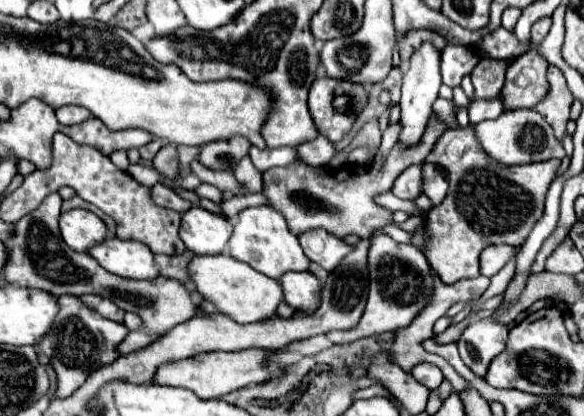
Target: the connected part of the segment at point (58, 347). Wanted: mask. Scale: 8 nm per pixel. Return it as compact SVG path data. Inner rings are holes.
M59 296L59 318L55 318L55 328L39 340L39 350L51 358L51 364L57 372L57 398L71 396L87 378L89 372L99 368L99 364L109 364L115 360L115 344L119 344L129 330L119 324L111 322L87 306L75 296Z

